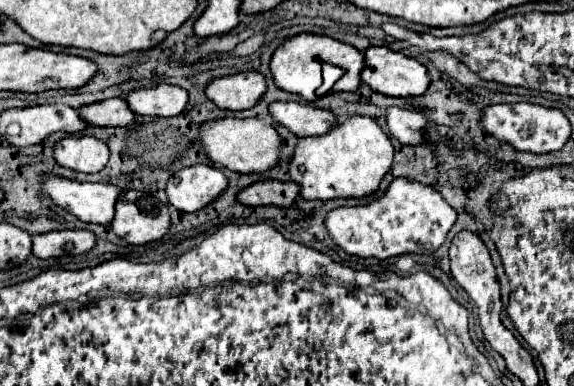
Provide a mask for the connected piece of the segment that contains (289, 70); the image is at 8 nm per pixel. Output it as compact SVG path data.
M299 34L291 40L285 40L283 46L273 54L271 58L271 72L277 82L277 86L285 92L301 94L305 100L315 102L319 96L315 90L321 86L321 66L325 62L331 62L343 70L343 76L337 82L337 92L355 92L363 84L361 72L365 68L365 54L359 52L351 44L343 44L339 40L333 40L329 36L315 36L315 34Z

